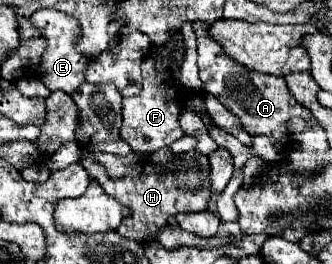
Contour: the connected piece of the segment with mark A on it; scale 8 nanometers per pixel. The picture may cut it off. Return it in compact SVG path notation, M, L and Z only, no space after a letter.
M196 20L194 22L194 34L196 34L196 42L198 42L198 68L200 68L200 80L204 82L206 86L206 92L216 96L230 112L234 112L240 120L242 120L242 126L246 128L246 132L250 136L272 136L272 138L288 138L288 120L294 118L294 116L300 116L300 118L306 118L310 116L310 112L306 108L302 108L294 96L290 96L290 90L286 88L286 80L284 78L278 78L278 76L270 76L270 74L260 74L260 72L252 72L248 70L246 66L238 64L234 58L226 56L226 52L222 50L222 46L208 34L210 30L210 24L202 22L202 20Z

